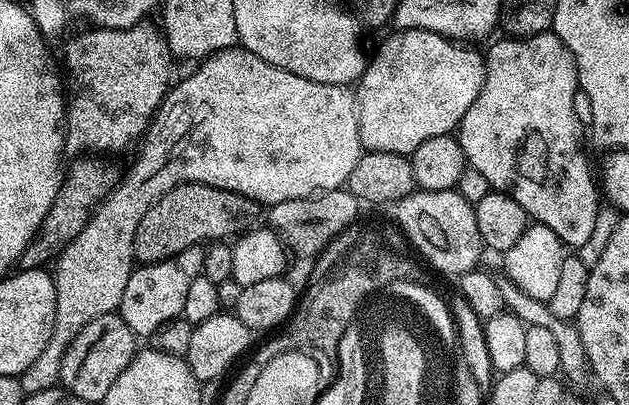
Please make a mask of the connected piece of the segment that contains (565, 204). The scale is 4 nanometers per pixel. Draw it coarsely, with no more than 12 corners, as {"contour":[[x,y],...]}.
{"contour":[[505,36],[465,161],[566,247],[595,232],[575,60]]}

